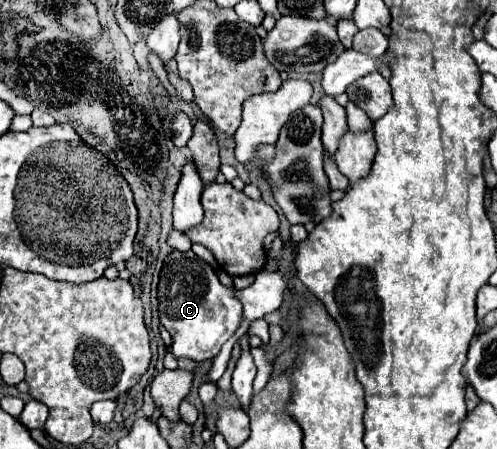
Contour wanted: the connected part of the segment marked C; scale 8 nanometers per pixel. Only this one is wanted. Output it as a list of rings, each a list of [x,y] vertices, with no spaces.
[[[172,251],[164,259],[164,267],[158,283],[158,313],[162,327],[172,335],[172,353],[180,359],[192,359],[196,363],[214,359],[220,347],[234,335],[240,323],[242,305],[234,295],[234,289],[226,289],[214,269],[198,259],[192,251]]]

